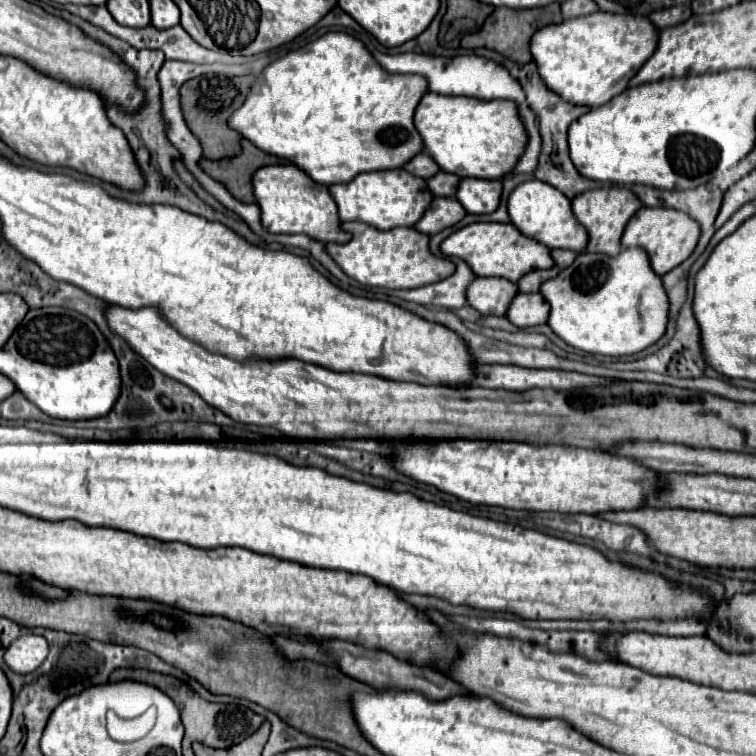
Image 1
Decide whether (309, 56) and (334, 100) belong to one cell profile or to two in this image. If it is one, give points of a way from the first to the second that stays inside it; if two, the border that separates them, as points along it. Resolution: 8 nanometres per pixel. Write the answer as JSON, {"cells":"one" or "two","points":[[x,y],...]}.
{"cells":"one","points":[[337,68],[337,98]]}

